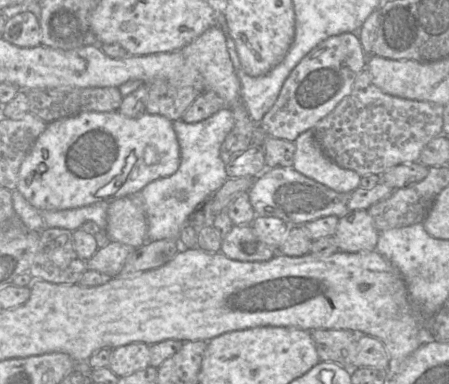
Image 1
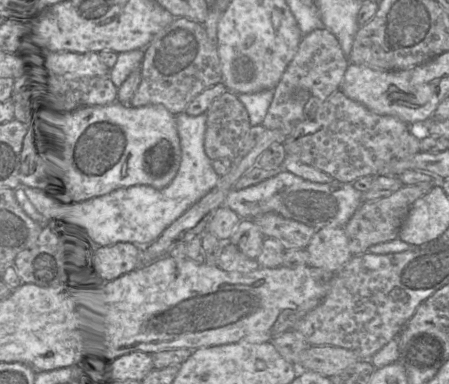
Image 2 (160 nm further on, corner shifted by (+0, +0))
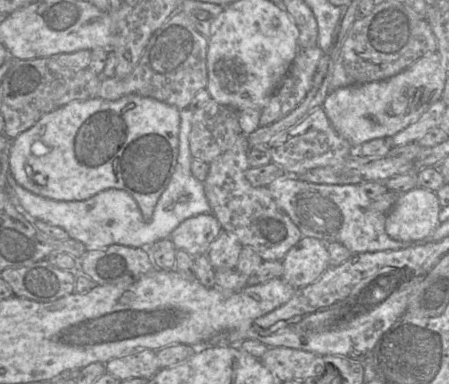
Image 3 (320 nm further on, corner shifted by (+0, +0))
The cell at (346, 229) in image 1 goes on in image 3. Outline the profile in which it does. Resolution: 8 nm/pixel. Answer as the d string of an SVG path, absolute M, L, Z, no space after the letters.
M302 237L282 259L282 277L295 289L317 280L329 268L327 244L317 238Z

